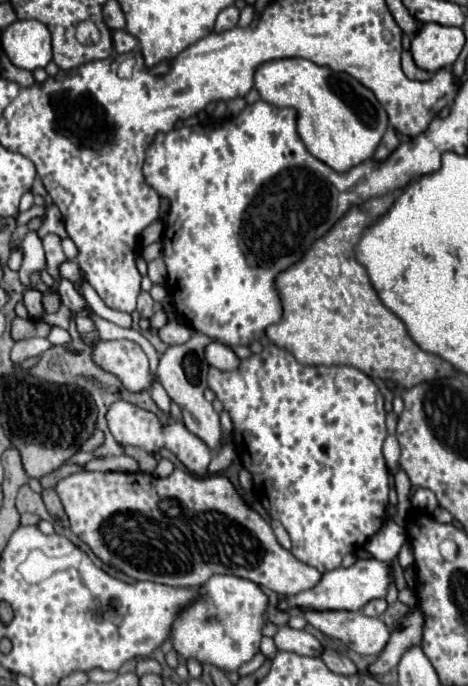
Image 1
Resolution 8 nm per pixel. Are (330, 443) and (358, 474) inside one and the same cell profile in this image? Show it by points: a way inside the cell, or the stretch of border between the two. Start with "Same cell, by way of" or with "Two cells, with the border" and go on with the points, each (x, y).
Same cell, by way of (360, 458)

